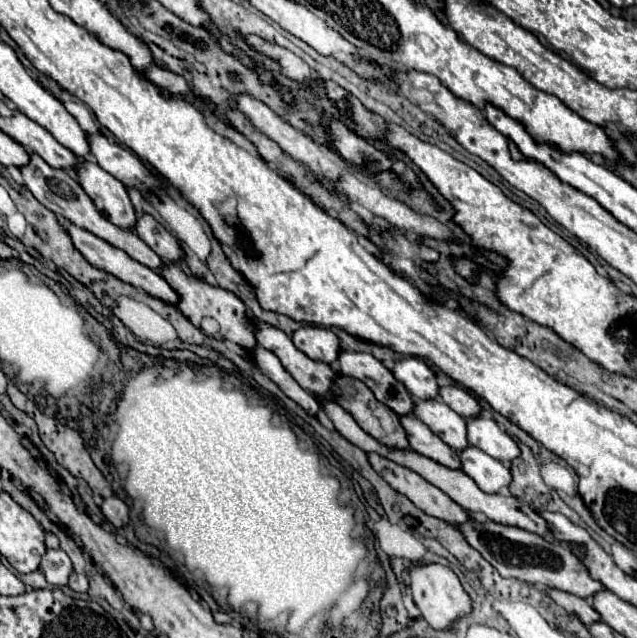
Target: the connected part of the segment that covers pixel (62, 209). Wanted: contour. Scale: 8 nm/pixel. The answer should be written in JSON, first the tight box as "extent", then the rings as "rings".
{"extent":[20,153,162,271],"rings":[[[30,153],[30,161],[28,161],[28,165],[20,167],[20,173],[22,173],[24,183],[26,183],[26,187],[30,189],[30,193],[32,193],[44,207],[48,207],[50,211],[58,213],[58,215],[64,217],[66,221],[70,221],[70,223],[74,223],[74,225],[86,229],[86,231],[92,231],[94,235],[98,235],[100,239],[108,241],[110,245],[114,245],[114,247],[126,251],[134,261],[138,261],[138,263],[146,265],[146,267],[150,267],[152,271],[156,271],[156,269],[162,265],[162,259],[160,259],[138,235],[130,233],[128,229],[120,229],[120,227],[112,225],[106,217],[102,217],[102,215],[98,213],[98,209],[94,207],[92,199],[90,199],[90,197],[82,191],[82,187],[78,185],[76,175],[72,175],[72,173],[68,173],[68,171],[64,171],[64,169],[54,169],[54,167],[50,167],[50,165],[48,165],[40,155],[36,155],[36,153]]]}

